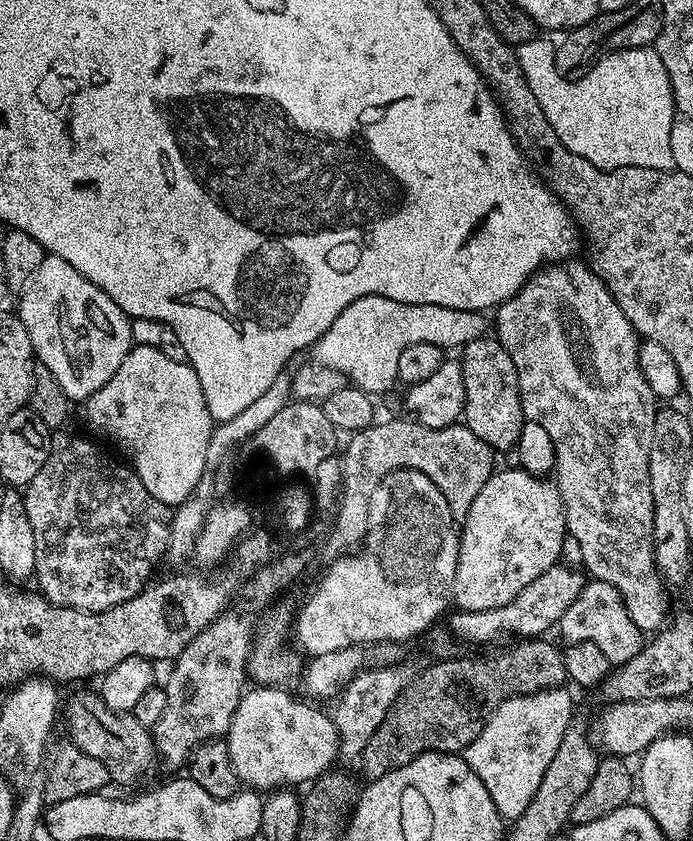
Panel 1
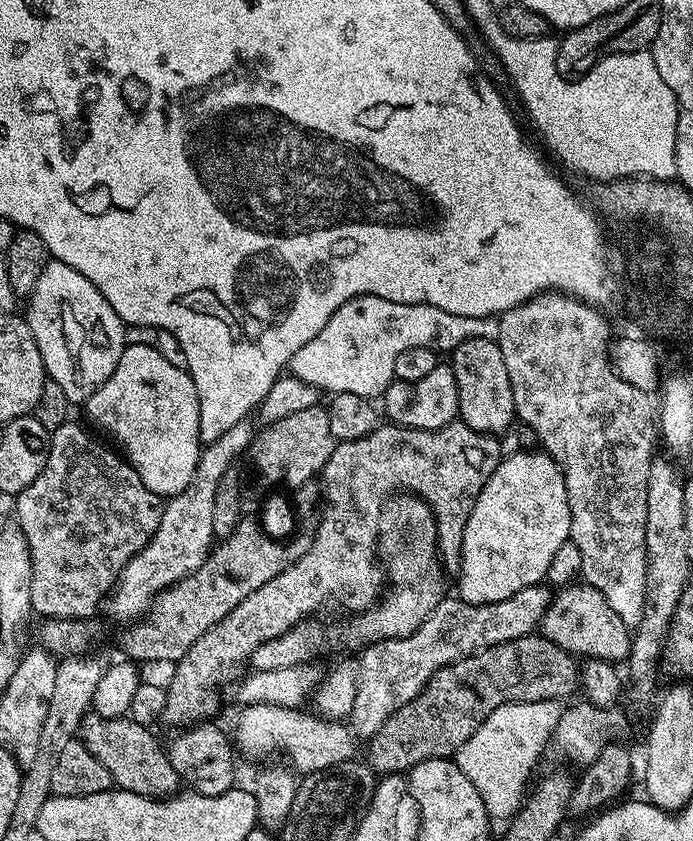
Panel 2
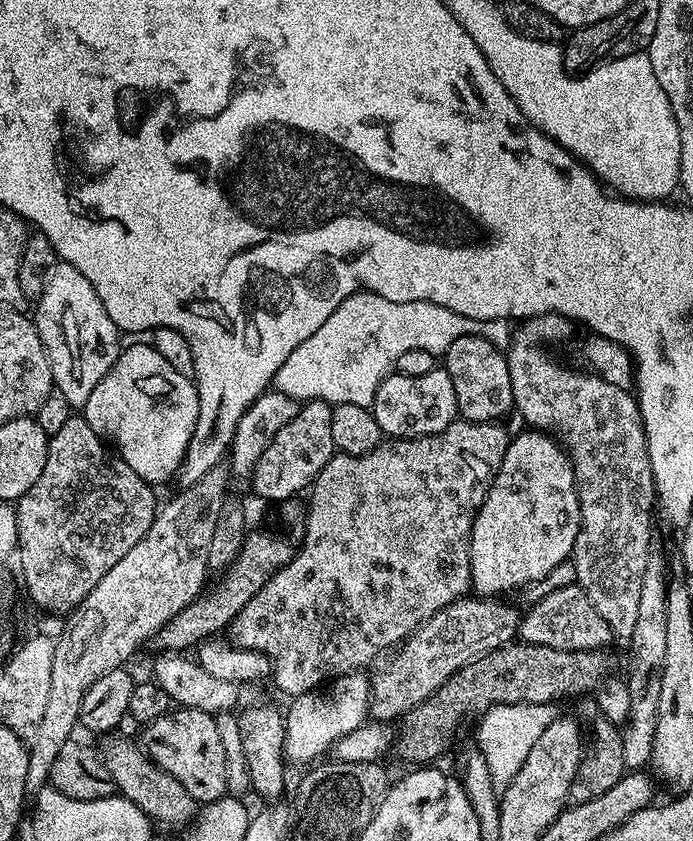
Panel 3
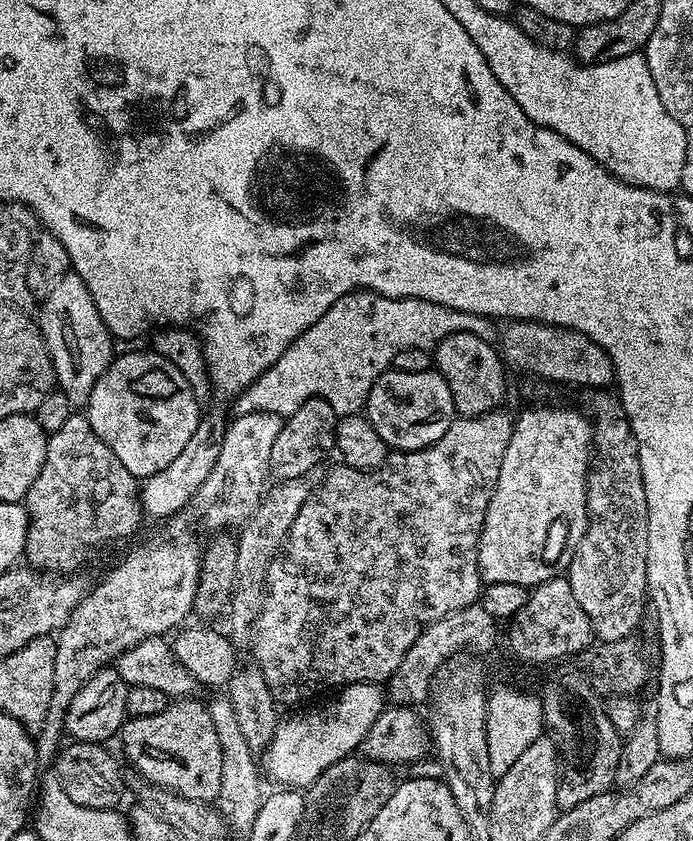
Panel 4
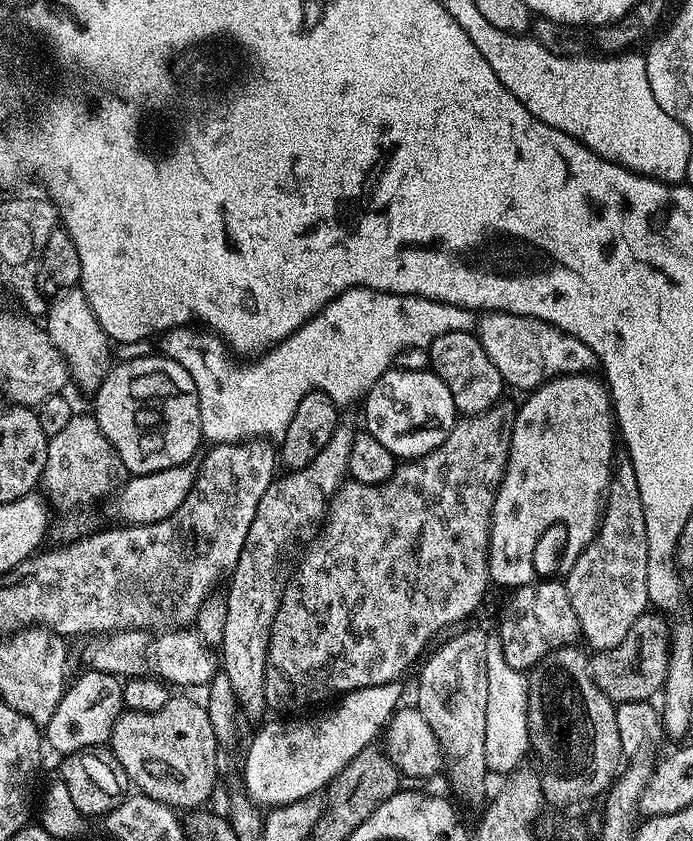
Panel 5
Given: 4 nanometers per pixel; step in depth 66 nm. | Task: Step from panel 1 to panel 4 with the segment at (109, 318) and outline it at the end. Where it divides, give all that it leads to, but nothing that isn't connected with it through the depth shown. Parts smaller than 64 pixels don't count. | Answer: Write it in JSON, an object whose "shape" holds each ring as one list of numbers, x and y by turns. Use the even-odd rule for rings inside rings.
{"shape":[[70,270,64,275,62,282,58,282,58,286,54,286,39,305,39,312,40,332,52,359,52,368,56,371,59,391,70,398,73,409,83,409,90,398,90,390,94,390,94,382,102,378,114,359,114,337,102,322,90,290,86,290,86,282,82,282,77,272]]}

